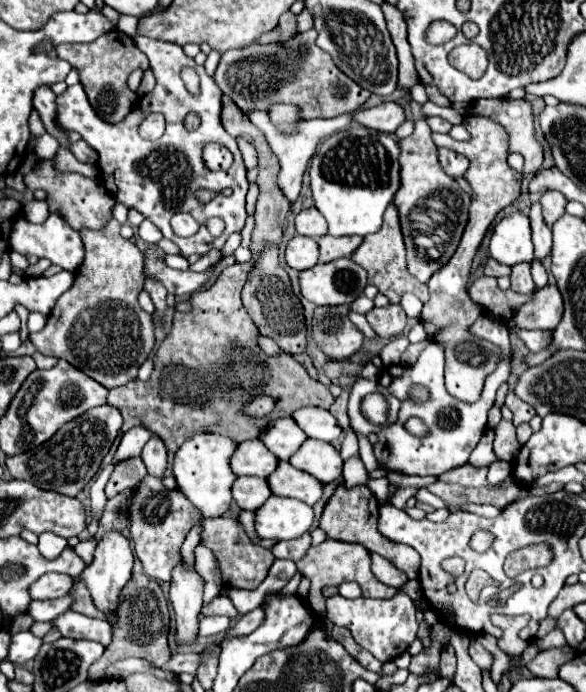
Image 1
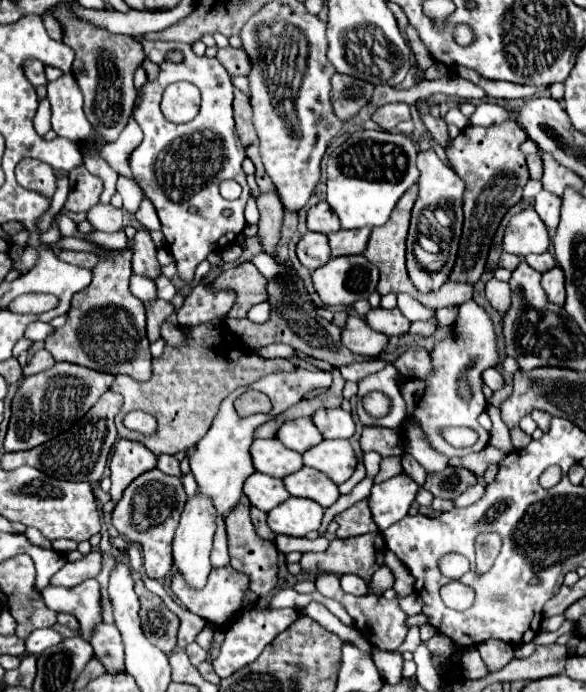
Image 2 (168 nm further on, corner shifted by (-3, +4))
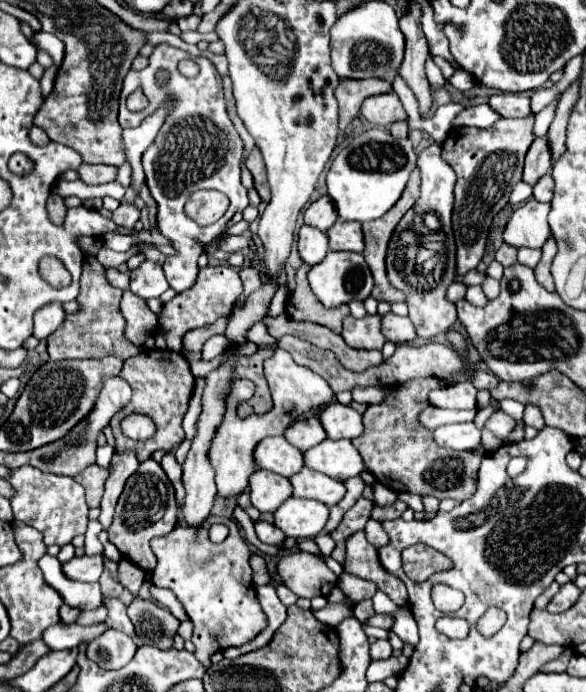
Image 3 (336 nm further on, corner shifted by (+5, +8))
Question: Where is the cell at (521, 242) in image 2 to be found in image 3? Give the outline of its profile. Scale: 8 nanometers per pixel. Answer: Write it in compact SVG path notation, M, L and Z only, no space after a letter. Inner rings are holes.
M536 200L524 202L516 208L504 228L504 242L514 248L542 248L550 238L548 226L550 204L542 204Z

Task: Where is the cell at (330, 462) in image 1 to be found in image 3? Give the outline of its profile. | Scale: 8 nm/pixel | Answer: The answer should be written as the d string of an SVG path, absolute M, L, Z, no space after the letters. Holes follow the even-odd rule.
M322 440L318 446L304 452L308 468L322 472L334 480L344 482L346 478L358 476L364 470L360 452L350 440Z

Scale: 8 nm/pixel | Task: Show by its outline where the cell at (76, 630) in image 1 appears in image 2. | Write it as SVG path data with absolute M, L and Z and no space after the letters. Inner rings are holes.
M100 624L92 636L92 648L96 660L102 662L106 672L124 672L124 644L118 628L114 624Z

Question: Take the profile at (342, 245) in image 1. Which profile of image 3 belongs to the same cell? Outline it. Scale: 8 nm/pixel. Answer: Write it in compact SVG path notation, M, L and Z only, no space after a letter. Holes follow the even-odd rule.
M338 220L328 230L328 244L330 244L330 250L362 252L364 250L362 226L358 222L342 222L342 220Z

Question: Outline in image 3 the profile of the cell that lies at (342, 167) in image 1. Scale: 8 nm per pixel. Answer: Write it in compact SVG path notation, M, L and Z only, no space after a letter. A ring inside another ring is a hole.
M370 128L356 134L348 146L336 152L326 176L328 196L342 220L376 220L396 204L414 168L416 154L410 138L394 138L388 130Z

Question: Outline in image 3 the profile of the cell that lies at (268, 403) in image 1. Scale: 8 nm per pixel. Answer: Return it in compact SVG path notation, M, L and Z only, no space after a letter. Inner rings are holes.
M276 348L274 356L264 362L264 376L266 376L270 392L272 392L274 408L266 414L252 414L252 416L240 418L236 414L236 402L250 398L254 392L254 384L250 380L236 380L236 384L232 386L232 392L228 396L228 408L226 408L224 420L222 420L220 428L216 430L216 436L212 438L212 450L208 450L208 460L216 472L216 488L218 488L218 496L222 496L222 498L238 496L246 490L250 474L256 472L252 452L262 438L282 436L284 430L288 428L288 424L296 416L302 416L314 408L320 408L334 398L334 392L330 390L328 382L320 374L312 372L306 366L296 364L292 360L292 356L280 348Z

